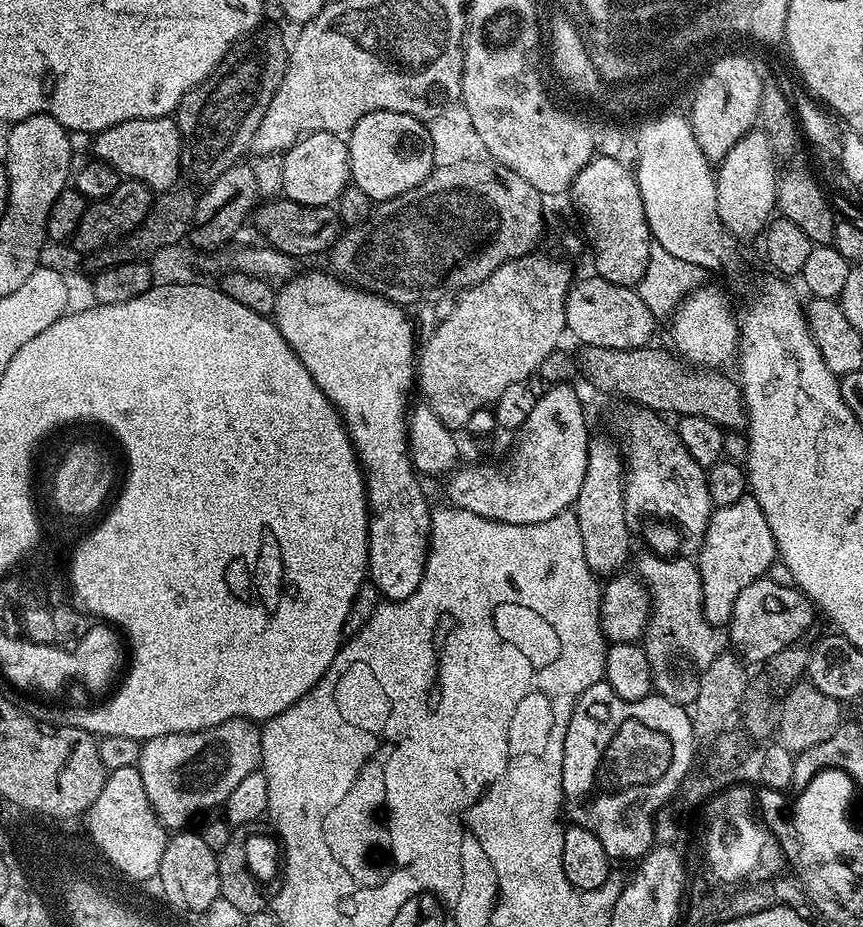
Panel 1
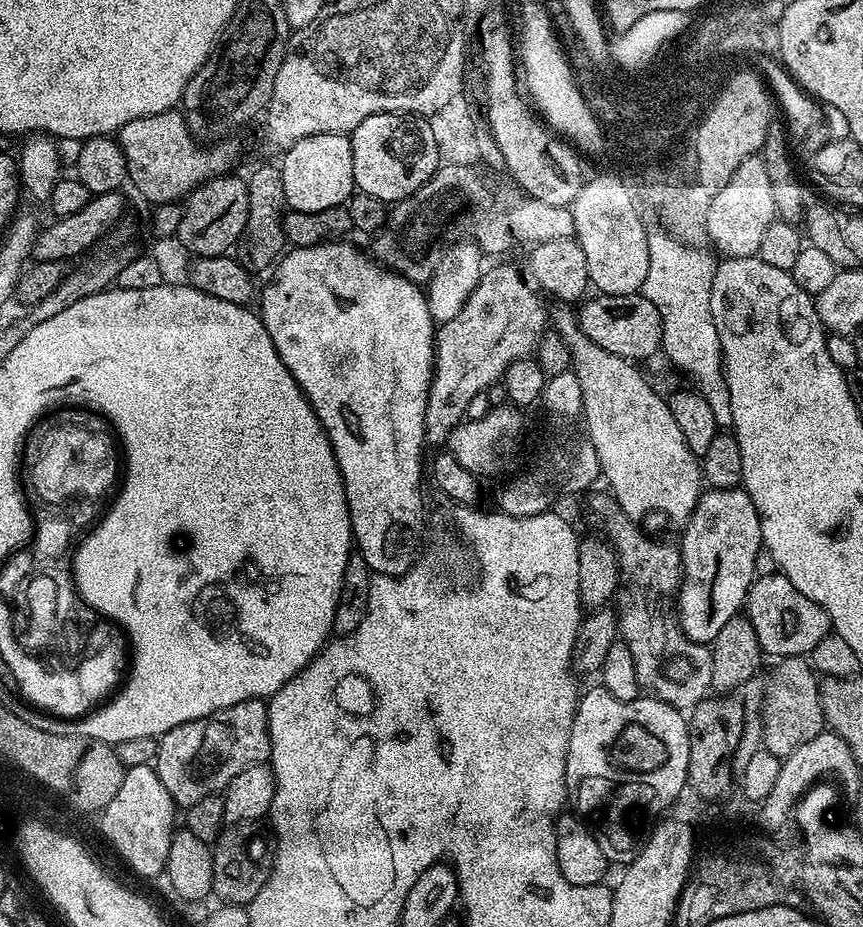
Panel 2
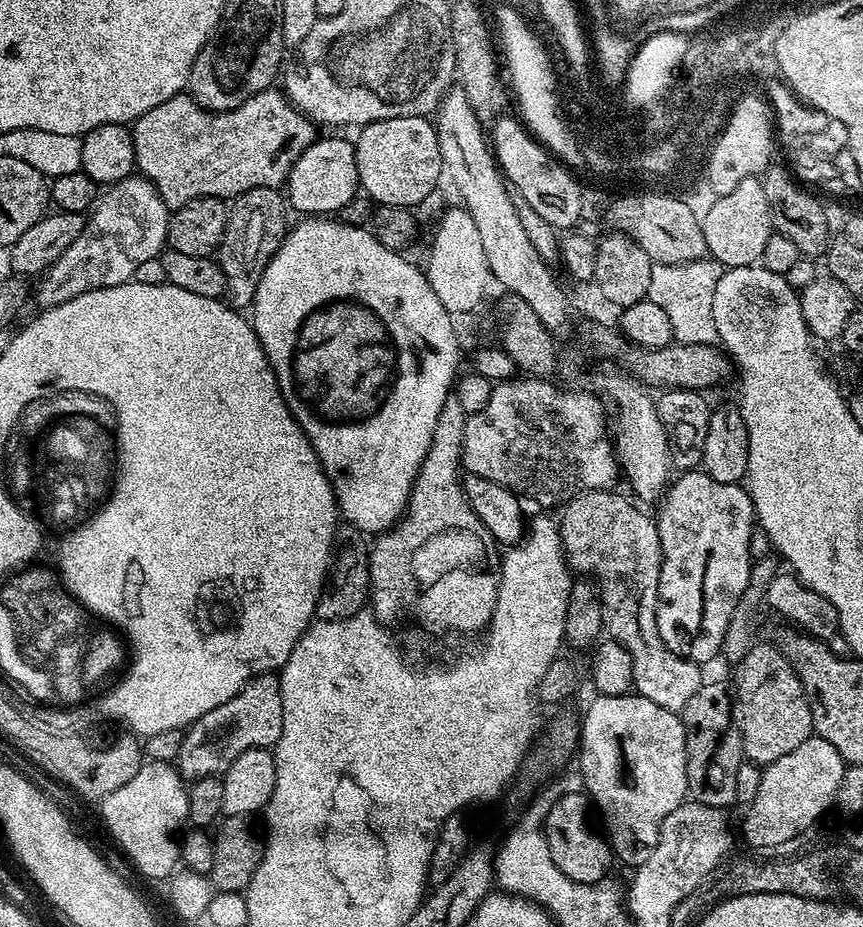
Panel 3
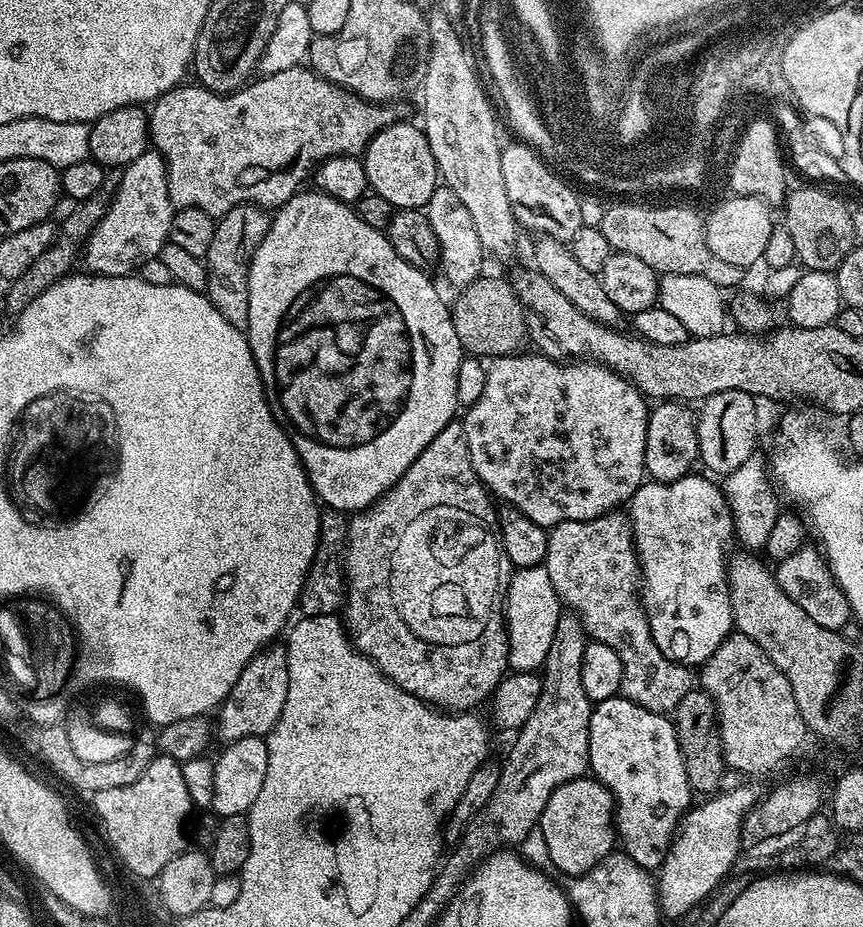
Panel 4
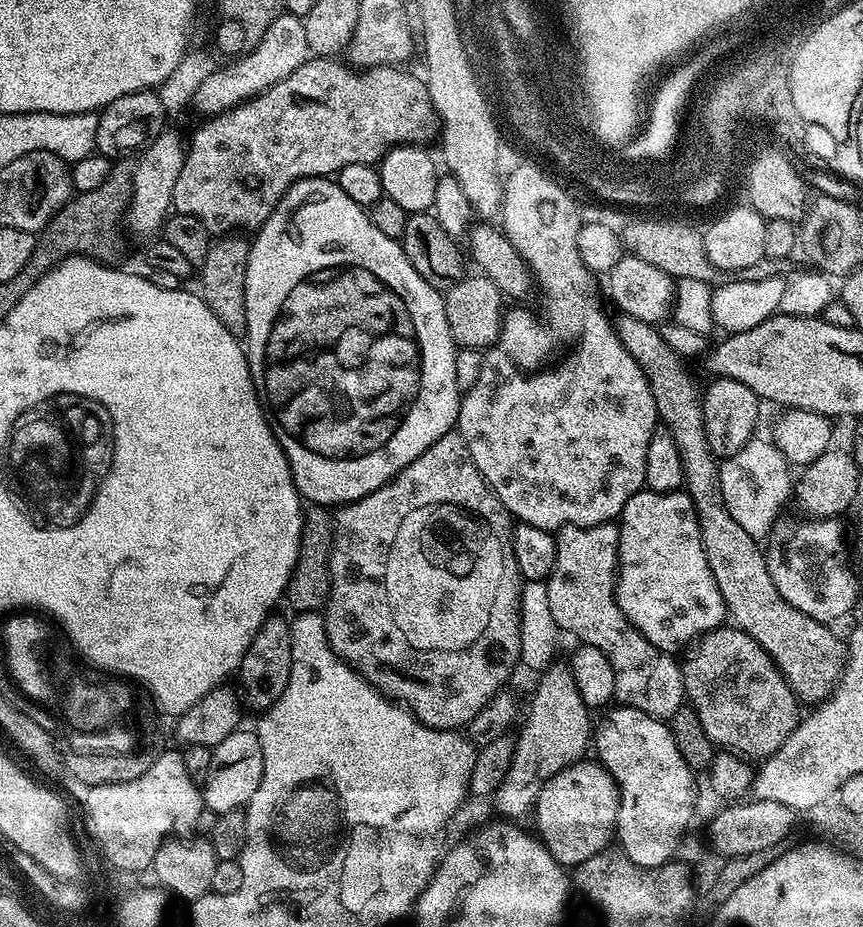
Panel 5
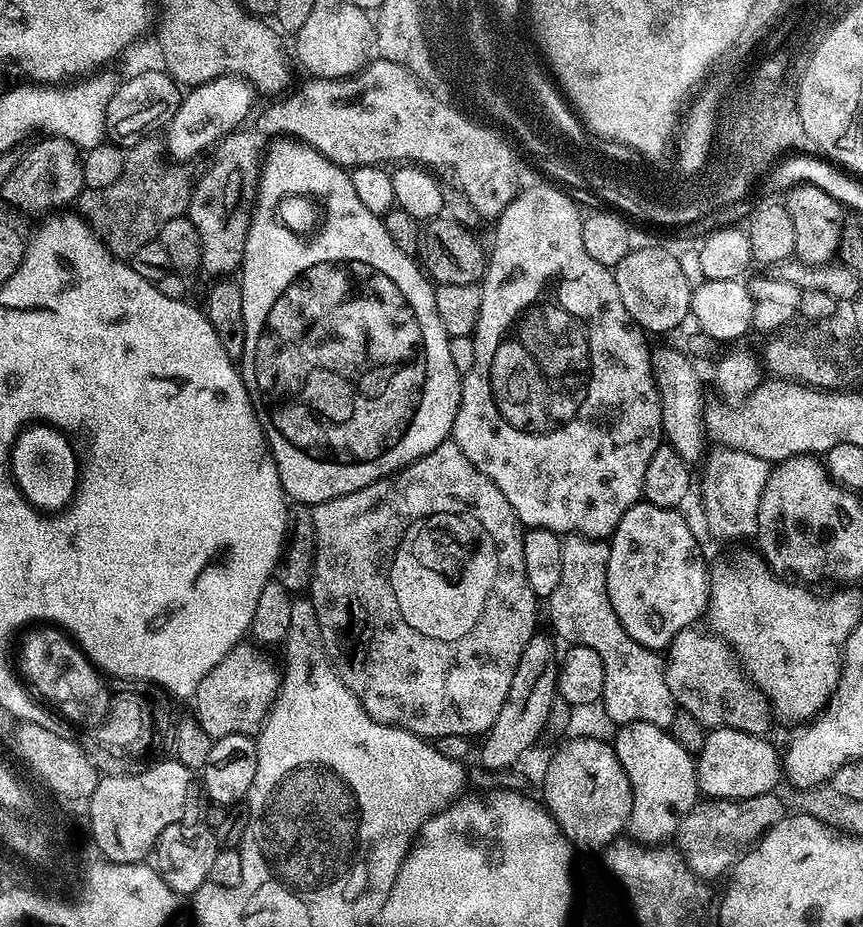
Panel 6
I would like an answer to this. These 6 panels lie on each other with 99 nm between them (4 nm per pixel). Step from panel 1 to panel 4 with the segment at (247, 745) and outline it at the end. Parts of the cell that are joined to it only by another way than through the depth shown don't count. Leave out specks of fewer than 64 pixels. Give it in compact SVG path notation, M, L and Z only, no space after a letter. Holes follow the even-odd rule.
M276 642L256 652L254 658L246 662L238 682L218 709L220 717L214 720L215 739L232 744L243 736L267 737L282 714L282 706L286 706L286 690L290 690L288 649L283 643Z

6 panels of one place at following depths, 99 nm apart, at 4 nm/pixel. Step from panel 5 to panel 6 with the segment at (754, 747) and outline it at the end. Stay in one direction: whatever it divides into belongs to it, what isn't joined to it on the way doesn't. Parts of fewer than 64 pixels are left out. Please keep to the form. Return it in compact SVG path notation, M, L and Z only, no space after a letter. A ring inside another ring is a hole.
M700 626L678 630L666 649L664 673L677 705L694 714L705 730L729 728L751 736L764 736L771 730L774 709L768 695L752 683L736 651L715 632L703 632Z

